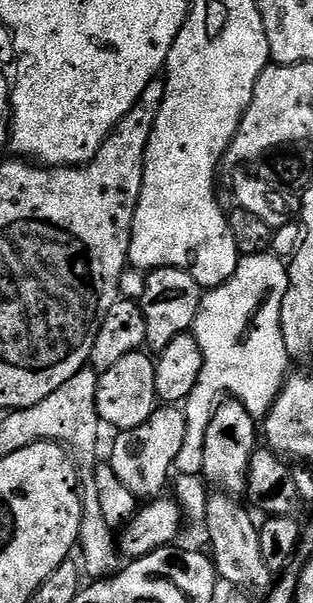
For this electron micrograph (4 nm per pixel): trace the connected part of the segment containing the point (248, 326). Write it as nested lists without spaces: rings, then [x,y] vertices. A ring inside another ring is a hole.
[[[273,254],[241,257],[234,266],[234,276],[225,280],[220,286],[209,289],[203,295],[202,305],[196,314],[192,329],[192,334],[200,346],[203,366],[200,378],[196,382],[196,390],[192,390],[192,394],[184,402],[186,413],[184,446],[180,446],[180,454],[176,454],[173,467],[178,476],[199,475],[200,430],[205,429],[206,423],[210,421],[210,414],[219,401],[226,397],[239,400],[244,410],[248,410],[248,414],[252,414],[255,418],[265,418],[286,382],[292,361],[284,346],[282,314],[288,304],[292,276],[291,273],[286,273],[286,268],[282,264],[285,264],[283,257]]]

